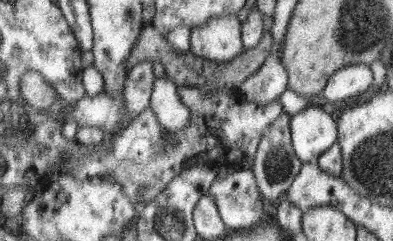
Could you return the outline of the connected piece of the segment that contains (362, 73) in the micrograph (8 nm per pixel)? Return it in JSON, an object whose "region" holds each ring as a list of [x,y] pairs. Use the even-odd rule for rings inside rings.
{"region":[[[349,64],[339,69],[327,81],[322,89],[323,95],[328,101],[338,103],[347,97],[355,97],[365,93],[373,83],[373,72],[367,64]]]}

